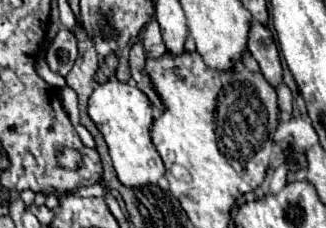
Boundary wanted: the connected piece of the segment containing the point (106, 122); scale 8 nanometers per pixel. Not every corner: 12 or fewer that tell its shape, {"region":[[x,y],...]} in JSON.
{"region":[[109,80],[89,98],[123,186],[157,184],[153,106],[133,82]]}

